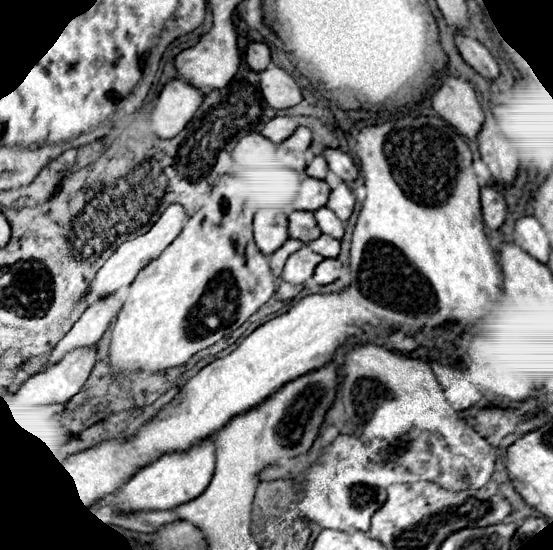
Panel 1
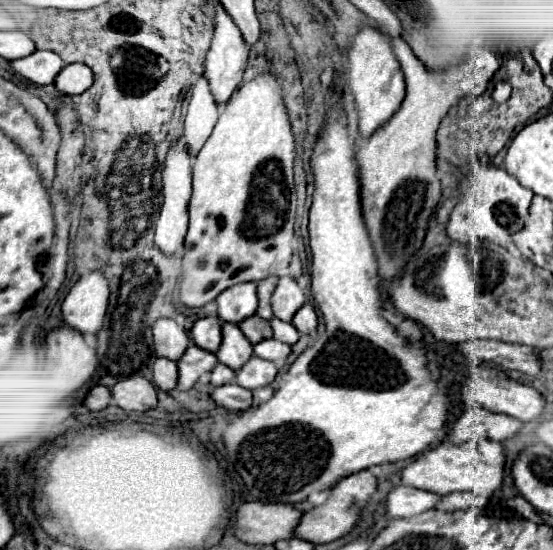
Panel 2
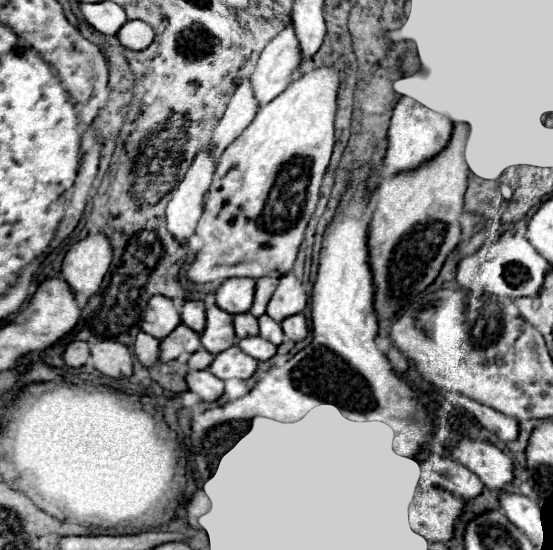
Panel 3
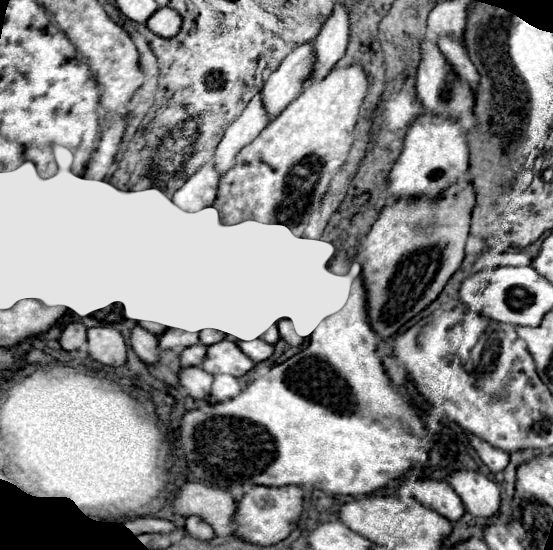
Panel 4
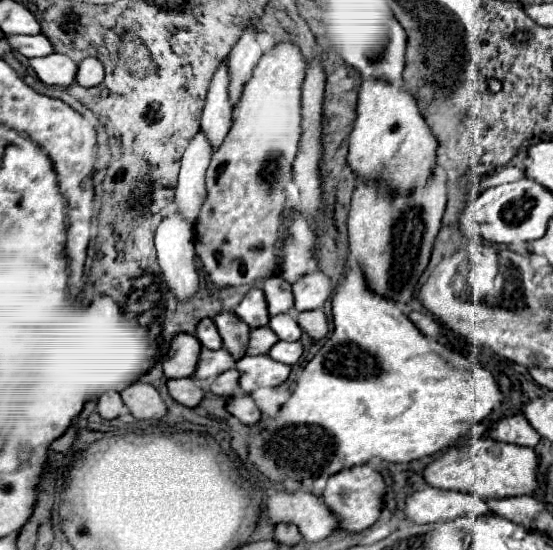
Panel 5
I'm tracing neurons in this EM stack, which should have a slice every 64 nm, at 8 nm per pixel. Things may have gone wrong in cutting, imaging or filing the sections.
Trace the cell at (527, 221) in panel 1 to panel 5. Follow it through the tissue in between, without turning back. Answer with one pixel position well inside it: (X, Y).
(429, 505)

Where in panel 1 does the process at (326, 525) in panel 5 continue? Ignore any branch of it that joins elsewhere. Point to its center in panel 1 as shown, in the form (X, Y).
(455, 101)

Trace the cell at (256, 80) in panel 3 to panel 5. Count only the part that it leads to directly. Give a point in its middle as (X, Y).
(217, 115)

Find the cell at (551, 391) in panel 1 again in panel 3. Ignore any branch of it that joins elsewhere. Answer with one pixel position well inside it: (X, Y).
(524, 515)

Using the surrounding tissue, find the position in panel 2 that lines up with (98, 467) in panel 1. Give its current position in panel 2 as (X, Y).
(319, 17)

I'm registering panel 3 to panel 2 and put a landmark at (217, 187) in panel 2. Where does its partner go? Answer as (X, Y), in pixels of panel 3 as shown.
(241, 175)

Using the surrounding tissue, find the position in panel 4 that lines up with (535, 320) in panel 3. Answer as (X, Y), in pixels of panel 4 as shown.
(529, 345)

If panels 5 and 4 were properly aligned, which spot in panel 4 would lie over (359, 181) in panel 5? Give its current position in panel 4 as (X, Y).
(386, 215)

